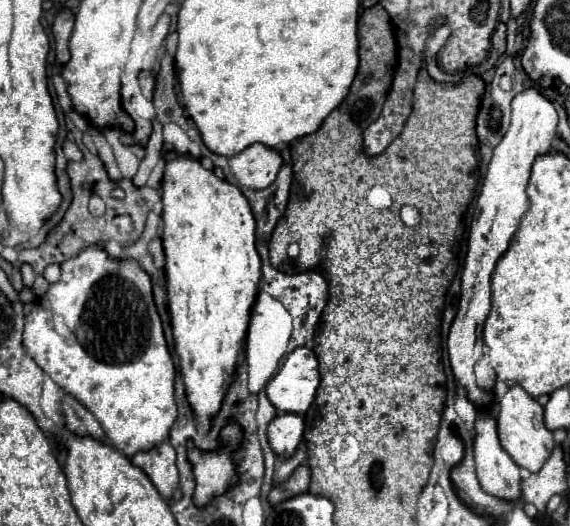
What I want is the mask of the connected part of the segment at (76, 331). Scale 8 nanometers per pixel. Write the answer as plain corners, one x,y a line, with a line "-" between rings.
90,246
86,248
82,254
78,254
76,258
66,260
62,266
62,278
52,284
48,288
48,292
36,300
32,312
26,316
26,328
24,328
24,348
26,352
34,358
34,362
48,374
52,376
52,380
70,396
74,396
84,408
88,408
94,418
100,422
102,430
106,432
106,438
110,442
112,448
124,452
128,458
132,458
138,452
148,452
156,446
160,446
162,442
168,440
168,432
170,426
176,420
176,402
174,402
174,362
170,358
170,352
166,348
166,340
164,340
164,332
162,332
162,322
160,316
156,312
154,300
152,300
152,282
150,276
142,270
142,266
136,260
112,260
100,246

